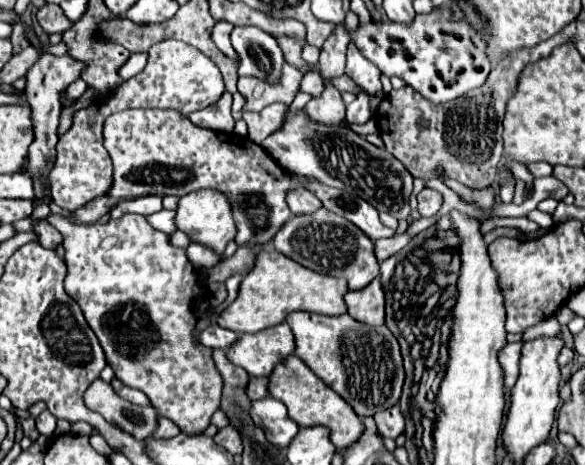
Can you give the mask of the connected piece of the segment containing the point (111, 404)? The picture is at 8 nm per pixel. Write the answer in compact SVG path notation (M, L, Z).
M96 379L84 391L84 403L88 409L100 413L108 423L124 429L136 439L148 439L158 427L158 413L152 405L132 405L126 399L118 397L110 383Z

